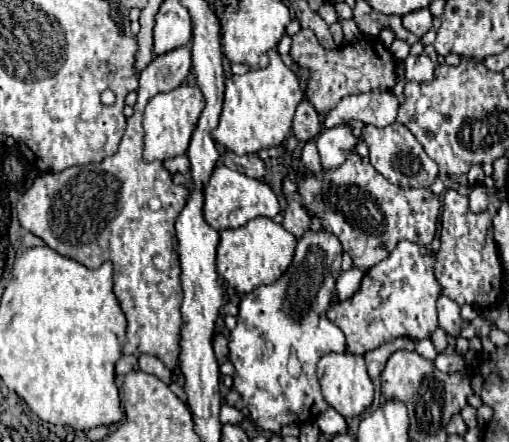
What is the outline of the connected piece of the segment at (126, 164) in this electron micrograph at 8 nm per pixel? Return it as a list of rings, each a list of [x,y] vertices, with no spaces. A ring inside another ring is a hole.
[[[188,47],[172,49],[164,55],[158,55],[150,61],[150,65],[140,73],[140,89],[138,101],[134,105],[134,115],[128,119],[126,133],[120,141],[116,155],[106,157],[102,163],[92,163],[84,167],[70,167],[62,173],[44,173],[34,185],[20,197],[16,211],[20,225],[40,237],[50,249],[56,253],[70,257],[88,269],[96,269],[102,261],[114,263],[114,295],[128,319],[126,329],[126,345],[124,353],[140,357],[142,353],[158,357],[170,371],[178,367],[178,351],[180,351],[180,303],[182,303],[182,287],[180,287],[180,263],[176,253],[176,229],[174,223],[184,209],[190,191],[184,185],[174,185],[172,175],[162,167],[162,161],[154,161],[152,165],[142,161],[142,113],[146,103],[158,95],[180,87],[192,67],[192,57]],[[158,197],[162,201],[162,209],[152,211],[148,201]]]

